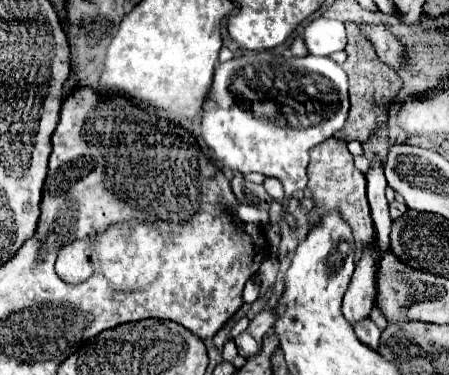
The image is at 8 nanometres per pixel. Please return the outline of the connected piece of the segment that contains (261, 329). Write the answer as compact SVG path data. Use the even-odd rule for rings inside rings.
M268 308L268 310L264 310L264 312L260 312L252 322L250 322L250 326L246 328L246 332L256 340L256 342L260 342L262 340L262 336L272 328L272 324L276 322L276 312L274 312L274 308Z

